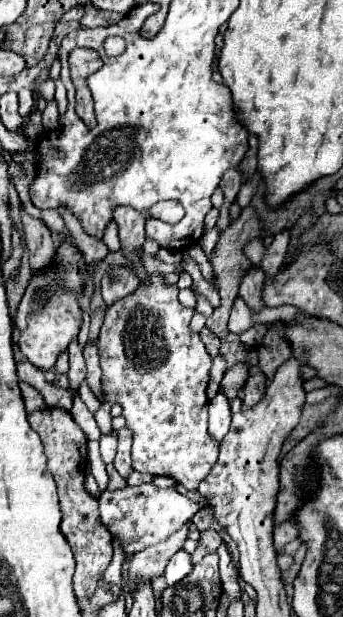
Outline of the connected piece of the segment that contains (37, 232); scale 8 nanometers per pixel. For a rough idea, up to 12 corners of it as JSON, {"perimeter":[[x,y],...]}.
{"perimeter":[[21,207],[23,241],[33,271],[55,255],[49,227]]}

